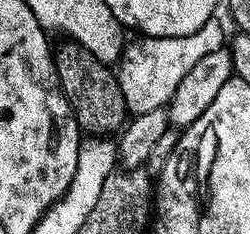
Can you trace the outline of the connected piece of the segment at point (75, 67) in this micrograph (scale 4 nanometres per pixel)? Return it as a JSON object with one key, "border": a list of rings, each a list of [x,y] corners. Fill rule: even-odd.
{"border":[[[69,39],[61,40],[60,43],[53,52],[55,71],[81,132],[92,137],[115,134],[128,117],[125,97],[115,72],[107,64],[98,61],[84,46]]]}

